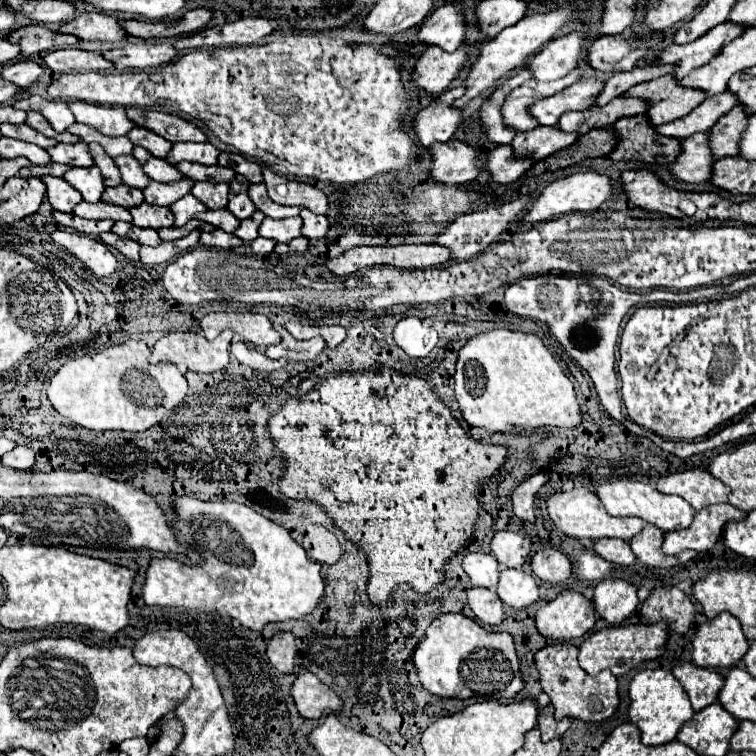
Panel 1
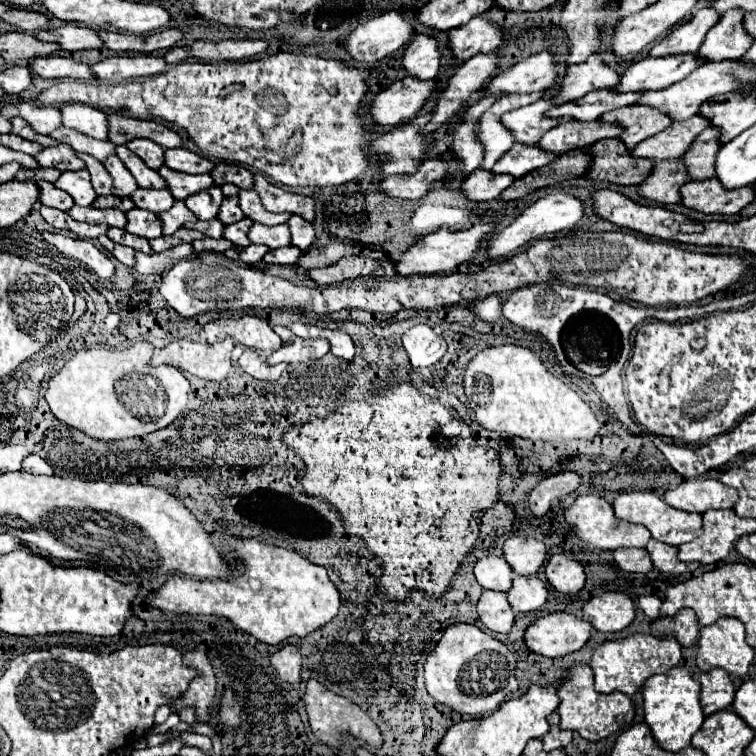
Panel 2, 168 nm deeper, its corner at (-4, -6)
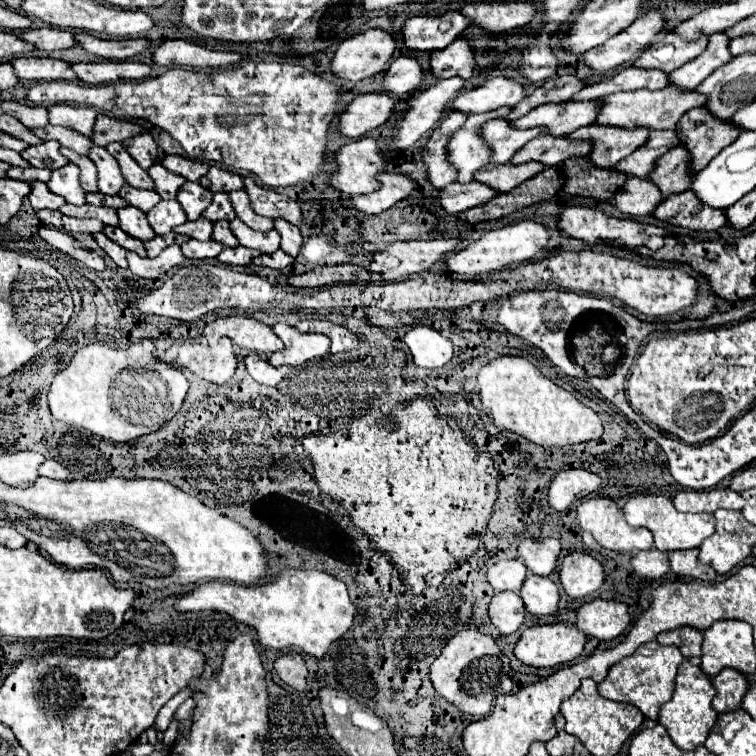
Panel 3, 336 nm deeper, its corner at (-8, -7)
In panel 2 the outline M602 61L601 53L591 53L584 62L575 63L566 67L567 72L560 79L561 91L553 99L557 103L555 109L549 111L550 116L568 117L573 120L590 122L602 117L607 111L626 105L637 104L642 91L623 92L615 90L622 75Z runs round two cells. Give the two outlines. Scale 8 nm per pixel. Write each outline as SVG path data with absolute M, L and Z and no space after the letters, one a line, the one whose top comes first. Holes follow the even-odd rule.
M591 53L584 62L566 67L567 72L560 79L561 91L553 99L557 106L584 97L592 90L605 87L616 88L622 75L602 61L601 53Z
M605 87L592 90L575 101L567 101L567 103L556 106L555 109L549 111L549 115L573 118L573 120L582 122L595 121L607 111L637 104L642 95L642 91L623 92L612 87Z

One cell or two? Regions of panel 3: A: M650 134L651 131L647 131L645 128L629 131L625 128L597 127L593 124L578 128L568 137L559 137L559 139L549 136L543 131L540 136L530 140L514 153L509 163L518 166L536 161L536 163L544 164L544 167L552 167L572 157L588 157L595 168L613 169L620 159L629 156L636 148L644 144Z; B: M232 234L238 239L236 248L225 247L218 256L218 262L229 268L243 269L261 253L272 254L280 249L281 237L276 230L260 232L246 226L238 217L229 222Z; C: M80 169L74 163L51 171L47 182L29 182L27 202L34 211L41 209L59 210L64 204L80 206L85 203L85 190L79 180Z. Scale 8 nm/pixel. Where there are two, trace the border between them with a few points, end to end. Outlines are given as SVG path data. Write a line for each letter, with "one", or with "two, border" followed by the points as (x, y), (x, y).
A: two, border (566, 137), (570, 140), (584, 140), (590, 147), (587, 156)
B: two, border (238, 245), (257, 249), (261, 252)
C: two, border (45, 182), (45, 185), (59, 195), (66, 203)

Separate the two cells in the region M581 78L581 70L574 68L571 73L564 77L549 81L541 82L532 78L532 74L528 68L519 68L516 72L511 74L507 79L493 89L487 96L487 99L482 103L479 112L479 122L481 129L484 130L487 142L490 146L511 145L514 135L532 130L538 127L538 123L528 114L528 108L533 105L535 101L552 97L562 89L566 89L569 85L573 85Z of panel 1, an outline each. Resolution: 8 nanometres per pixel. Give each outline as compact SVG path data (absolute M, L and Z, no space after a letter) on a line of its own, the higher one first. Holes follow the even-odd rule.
M519 68L519 70L511 74L507 79L504 79L491 93L486 95L487 99L482 103L479 112L479 122L490 146L512 144L514 134L512 130L506 129L506 126L504 126L501 108L508 93L531 78L532 74L528 71L528 68Z
M574 68L568 75L554 81L541 82L533 78L524 81L522 85L510 91L504 99L501 108L504 126L506 129L512 130L514 135L538 127L537 121L528 114L530 105L540 99L556 95L562 89L579 81L580 78L581 70Z

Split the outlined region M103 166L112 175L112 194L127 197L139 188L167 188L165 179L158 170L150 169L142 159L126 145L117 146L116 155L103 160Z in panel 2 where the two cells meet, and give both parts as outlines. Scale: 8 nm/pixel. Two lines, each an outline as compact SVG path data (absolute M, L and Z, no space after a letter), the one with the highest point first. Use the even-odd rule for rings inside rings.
M126 145L117 146L116 155L126 165L128 171L132 173L139 188L163 189L167 188L165 179L159 175L158 170L150 169L142 159L130 151Z
M112 155L111 158L103 160L103 166L112 175L113 189L111 195L127 197L139 189L136 179L117 155Z

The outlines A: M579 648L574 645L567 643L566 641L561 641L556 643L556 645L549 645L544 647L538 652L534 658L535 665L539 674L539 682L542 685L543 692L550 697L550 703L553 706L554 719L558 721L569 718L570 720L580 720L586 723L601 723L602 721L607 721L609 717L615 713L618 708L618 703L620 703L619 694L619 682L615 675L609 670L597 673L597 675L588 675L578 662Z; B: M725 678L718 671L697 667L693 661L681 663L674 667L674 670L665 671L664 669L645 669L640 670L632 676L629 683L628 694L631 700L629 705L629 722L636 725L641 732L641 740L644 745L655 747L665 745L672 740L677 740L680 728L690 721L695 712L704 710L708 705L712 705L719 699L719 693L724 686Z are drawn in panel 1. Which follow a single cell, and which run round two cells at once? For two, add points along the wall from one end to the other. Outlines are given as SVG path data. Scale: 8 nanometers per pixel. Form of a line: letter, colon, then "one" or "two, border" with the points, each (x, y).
A: one
B: two, border (671, 671), (687, 694), (690, 705), (695, 711)

